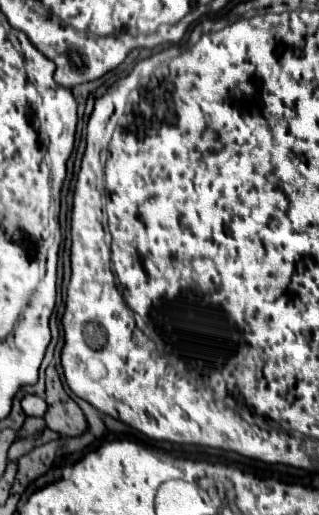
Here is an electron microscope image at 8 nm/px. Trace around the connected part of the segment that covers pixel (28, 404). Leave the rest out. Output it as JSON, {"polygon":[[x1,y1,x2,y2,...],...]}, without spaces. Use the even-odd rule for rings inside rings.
{"polygon":[[28,394,22,400,22,408,24,408,26,416,44,416,46,410,48,410,48,404,46,404,44,398,34,396,34,394]]}

